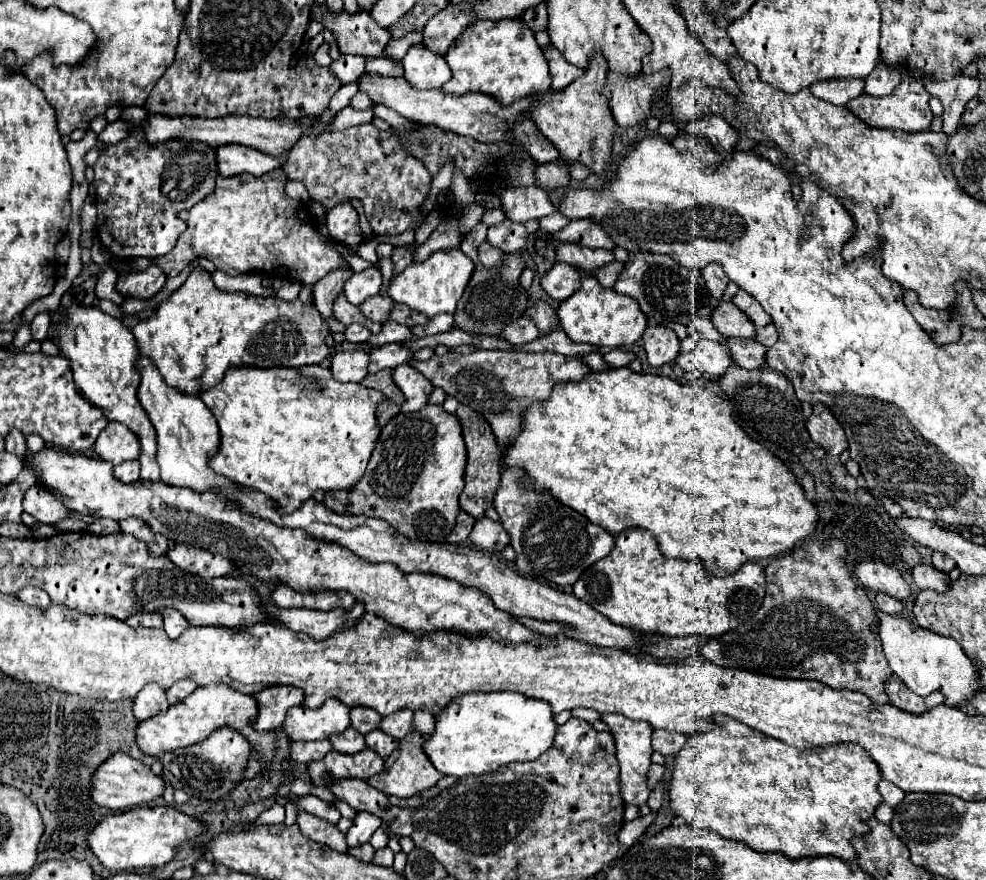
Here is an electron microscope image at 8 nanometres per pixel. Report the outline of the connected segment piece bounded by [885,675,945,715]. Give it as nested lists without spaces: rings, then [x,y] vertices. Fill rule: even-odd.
[[[891,675],[885,679],[885,693],[889,695],[893,705],[897,705],[903,711],[917,713],[917,715],[945,703],[945,697],[941,697],[941,693],[929,693],[925,697],[915,695],[913,691],[905,687],[905,683],[897,675]]]

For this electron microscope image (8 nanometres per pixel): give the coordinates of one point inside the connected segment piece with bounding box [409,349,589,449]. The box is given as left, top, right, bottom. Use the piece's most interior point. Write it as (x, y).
(498, 384)

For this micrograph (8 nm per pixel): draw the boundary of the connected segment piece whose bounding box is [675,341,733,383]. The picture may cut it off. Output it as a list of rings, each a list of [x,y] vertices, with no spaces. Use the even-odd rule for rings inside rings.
[[[699,341],[691,353],[679,355],[675,363],[685,371],[701,371],[703,375],[711,375],[717,383],[733,365],[733,359],[725,345],[715,341]]]

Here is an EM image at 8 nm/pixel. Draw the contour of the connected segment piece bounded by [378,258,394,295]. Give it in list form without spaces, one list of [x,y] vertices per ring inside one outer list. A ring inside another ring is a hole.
[[[390,258],[379,260],[378,265],[383,277],[383,284],[381,287],[380,295],[384,295],[386,294],[387,286],[389,285],[389,280],[392,277],[394,265]]]

